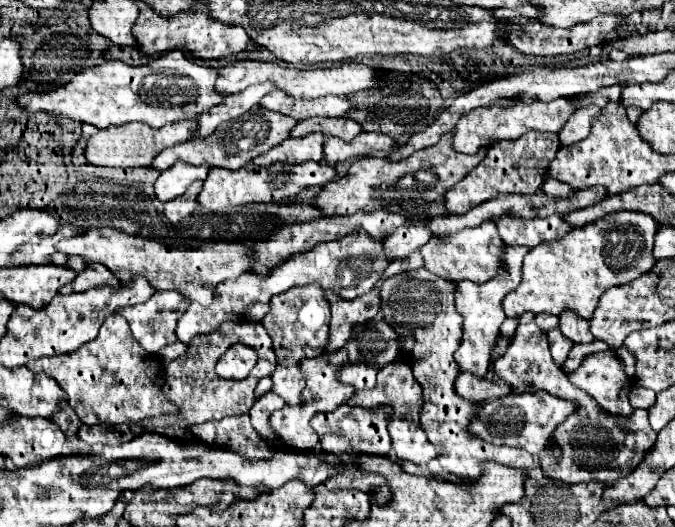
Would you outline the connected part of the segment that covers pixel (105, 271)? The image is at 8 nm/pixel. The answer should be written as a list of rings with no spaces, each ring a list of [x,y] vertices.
[[[88,264],[88,268],[76,276],[72,288],[74,292],[86,292],[88,288],[100,288],[100,286],[116,288],[116,284],[120,284],[120,280],[114,276],[110,268],[106,268],[104,264]]]

